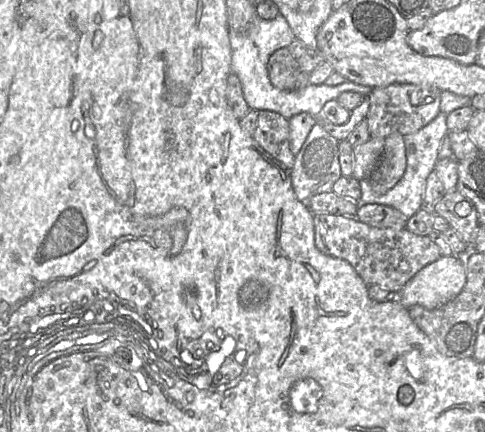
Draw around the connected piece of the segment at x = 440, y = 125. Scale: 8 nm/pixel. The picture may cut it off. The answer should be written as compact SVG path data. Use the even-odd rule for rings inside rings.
M440 111L429 124L422 127L419 131L405 135L407 167L403 177L393 188L382 195L378 195L372 190L369 178L360 180L360 204L377 203L391 206L401 211L406 217L412 217L424 205L424 191L427 177L435 169L441 141L448 132L447 113Z

